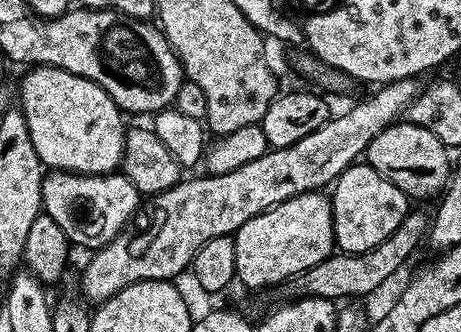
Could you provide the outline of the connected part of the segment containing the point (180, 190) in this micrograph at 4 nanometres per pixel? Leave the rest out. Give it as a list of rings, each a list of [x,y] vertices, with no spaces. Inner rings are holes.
[[[415,77],[390,81],[341,117],[329,116],[318,131],[310,131],[306,139],[298,139],[290,147],[269,148],[254,163],[234,167],[234,171],[192,177],[189,181],[182,179],[166,191],[151,194],[136,210],[134,224],[125,225],[115,239],[89,256],[92,258],[80,277],[83,296],[89,302],[103,303],[139,281],[172,281],[191,266],[200,248],[210,239],[232,237],[246,219],[254,219],[254,215],[291,197],[331,186],[367,154],[370,142],[387,125],[397,124],[407,114],[410,103],[421,95],[420,83]]]

